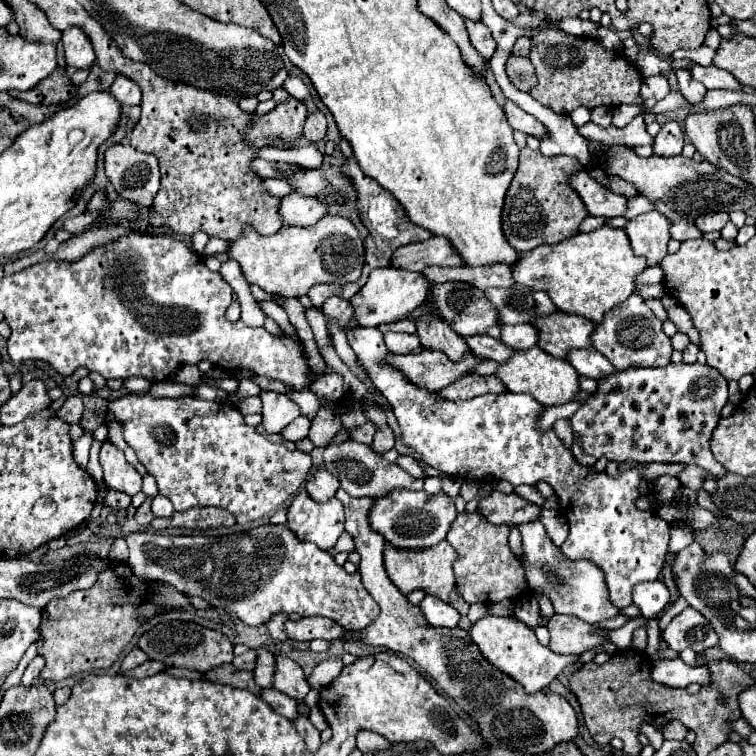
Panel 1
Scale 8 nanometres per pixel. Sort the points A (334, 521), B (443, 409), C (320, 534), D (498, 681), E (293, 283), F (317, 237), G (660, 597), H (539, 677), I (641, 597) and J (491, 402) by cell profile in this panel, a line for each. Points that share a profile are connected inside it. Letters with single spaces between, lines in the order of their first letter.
A C
B J
D
E F
G I
H

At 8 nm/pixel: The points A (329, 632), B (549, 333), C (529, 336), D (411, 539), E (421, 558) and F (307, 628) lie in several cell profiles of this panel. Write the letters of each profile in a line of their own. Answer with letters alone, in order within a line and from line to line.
A F
B
C
D
E

